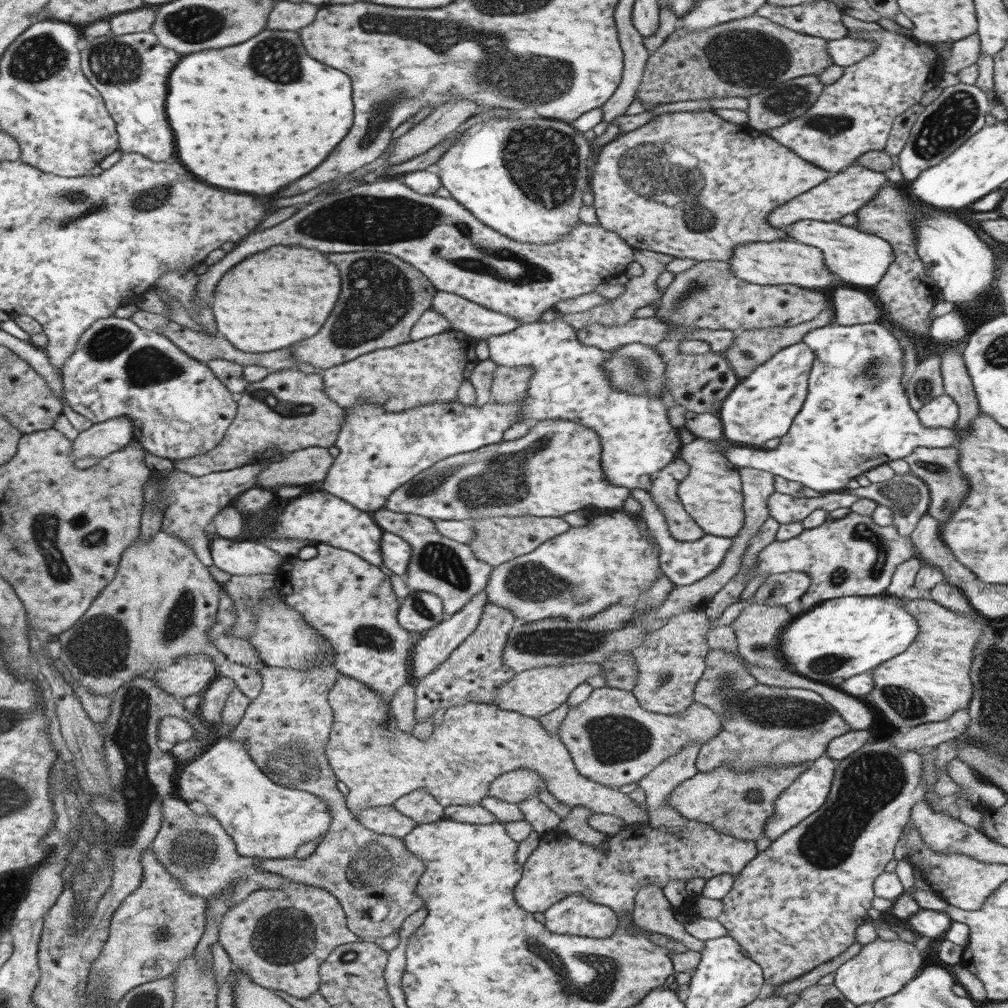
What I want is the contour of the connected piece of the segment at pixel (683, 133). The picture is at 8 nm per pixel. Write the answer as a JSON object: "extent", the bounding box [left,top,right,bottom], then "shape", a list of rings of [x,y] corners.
{"extent":[589,111,831,261],"shape":[[[684,111],[684,112],[665,112],[655,116],[651,121],[639,126],[638,128],[619,134],[613,141],[605,144],[599,151],[597,162],[593,164],[590,173],[589,187],[593,195],[594,213],[597,223],[605,230],[613,231],[623,239],[627,245],[637,249],[649,249],[659,253],[667,253],[673,258],[689,258],[696,261],[727,261],[731,258],[731,250],[735,246],[747,244],[747,242],[775,242],[775,240],[785,240],[788,238],[783,228],[773,227],[767,223],[767,216],[771,210],[781,206],[803,194],[806,190],[821,184],[825,178],[831,176],[826,170],[801,159],[797,154],[791,152],[772,140],[765,131],[758,131],[747,124],[735,124],[719,118],[711,111]]]}

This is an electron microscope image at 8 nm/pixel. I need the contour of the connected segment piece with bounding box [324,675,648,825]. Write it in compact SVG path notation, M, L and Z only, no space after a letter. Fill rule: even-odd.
M338 675L327 693L327 702L332 710L332 725L324 756L327 765L336 780L343 782L349 790L345 796L345 807L351 817L357 820L359 809L365 807L392 805L403 794L423 788L441 806L475 806L488 796L489 784L500 774L514 769L533 769L543 776L546 790L561 805L583 806L597 814L609 814L619 817L625 824L647 824L648 816L639 809L628 795L617 788L597 784L576 772L565 745L559 741L557 733L550 734L539 725L537 717L528 717L516 712L499 710L497 706L485 703L463 702L451 706L443 714L441 724L432 730L432 734L424 740L418 740L410 732L395 728L394 718L390 710L395 705L387 701L363 682L347 675Z

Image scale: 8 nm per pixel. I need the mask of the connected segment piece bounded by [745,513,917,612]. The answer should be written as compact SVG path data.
M849 513L839 520L828 518L817 528L804 529L797 537L767 544L759 552L757 569L749 572L745 584L759 574L805 573L810 576L809 588L800 598L800 608L805 612L832 598L886 594L896 567L913 558L917 557L911 539L900 536L893 525L876 526L870 516Z

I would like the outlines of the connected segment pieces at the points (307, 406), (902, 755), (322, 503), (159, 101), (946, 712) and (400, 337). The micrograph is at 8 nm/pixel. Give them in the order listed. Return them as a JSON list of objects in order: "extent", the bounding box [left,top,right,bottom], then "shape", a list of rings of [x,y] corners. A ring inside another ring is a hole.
[{"extent":[173,368,345,477],"shape":[[[281,368],[279,372],[272,372],[257,382],[248,383],[245,390],[236,396],[235,401],[235,416],[219,443],[213,449],[197,456],[173,459],[174,468],[197,477],[233,470],[255,462],[265,449],[273,447],[284,454],[307,446],[327,449],[333,446],[345,416],[345,411],[325,394],[322,375],[317,372],[305,374],[297,368]]]},{"extent":[716,739,925,987],"shape":[[[888,739],[871,740],[871,742],[863,744],[859,750],[851,752],[849,756],[845,756],[845,758],[838,761],[837,769],[834,771],[833,782],[831,782],[831,788],[825,802],[815,812],[809,814],[807,818],[791,827],[779,838],[771,841],[769,847],[758,852],[739,871],[735,880],[733,880],[729,892],[720,898],[721,913],[717,915],[716,919],[719,921],[719,924],[723,925],[726,935],[731,936],[741,946],[741,949],[745,950],[745,956],[760,967],[762,971],[762,984],[769,984],[773,987],[785,985],[787,982],[806,974],[815,966],[820,966],[821,963],[835,958],[847,946],[851,946],[856,941],[854,931],[858,926],[867,923],[873,915],[871,913],[871,905],[869,904],[874,896],[872,882],[877,878],[878,874],[883,872],[885,864],[893,858],[893,850],[897,840],[899,840],[899,836],[902,834],[902,829],[905,827],[905,824],[910,822],[909,809],[915,803],[923,800],[925,796],[925,786],[923,786],[923,780],[921,780],[921,772],[921,756],[919,751],[907,750],[905,752],[905,750],[899,750]]]},{"extent":[270,491,384,565],"shape":[[[325,491],[303,493],[293,498],[289,504],[272,519],[270,525],[271,537],[277,539],[309,539],[316,543],[325,543],[341,550],[347,550],[369,565],[383,565],[379,542],[384,534],[370,518],[369,513],[363,512]]]},{"extent":[80,31,177,162],"shape":[[[109,31],[105,35],[89,39],[87,47],[80,51],[81,73],[89,85],[99,93],[109,116],[113,119],[119,151],[141,154],[153,162],[165,162],[171,156],[173,140],[171,140],[171,130],[167,126],[163,108],[165,108],[167,74],[175,62],[177,62],[177,54],[173,50],[159,47],[150,31],[122,36],[116,36]]]},{"extent":[859,599,983,729],"shape":[[[903,599],[901,607],[916,619],[919,633],[901,654],[871,672],[873,688],[859,700],[870,708],[875,706],[892,726],[899,729],[948,720],[955,710],[968,708],[973,694],[969,670],[975,642],[983,634],[981,624],[973,617],[959,615],[931,599]]]},{"extent":[295,251,435,370],"shape":[[[357,251],[329,253],[327,260],[333,262],[341,274],[339,300],[321,330],[295,346],[295,361],[310,364],[324,370],[343,364],[367,354],[372,350],[391,348],[409,342],[409,330],[417,319],[431,306],[435,288],[423,274],[393,254]]]}]

